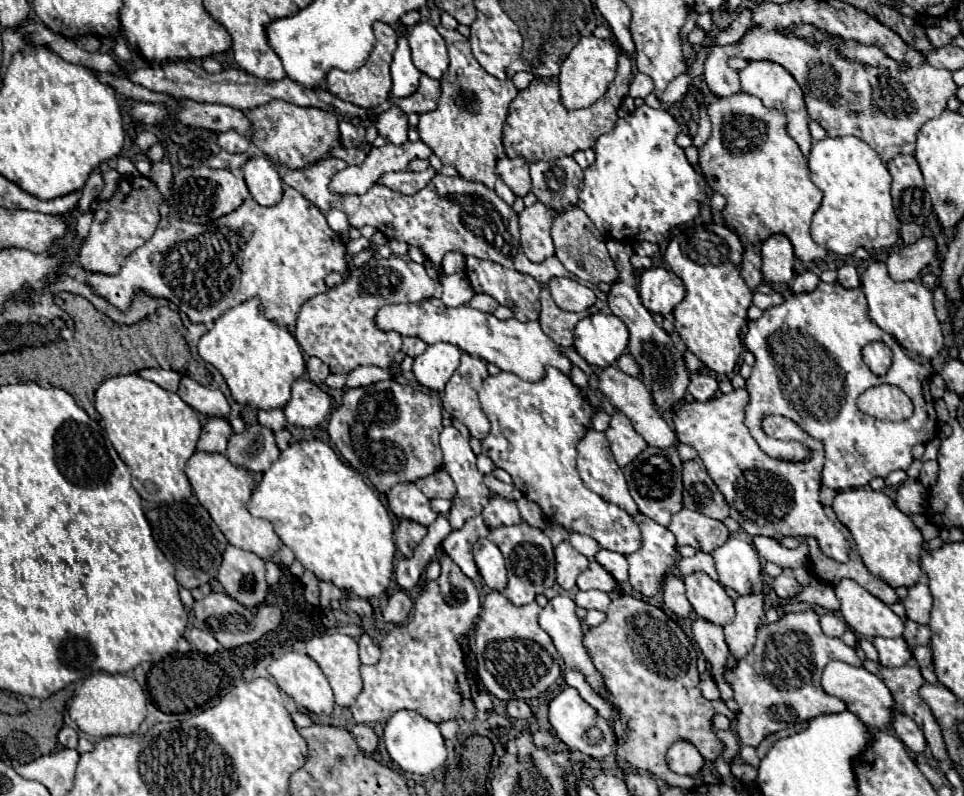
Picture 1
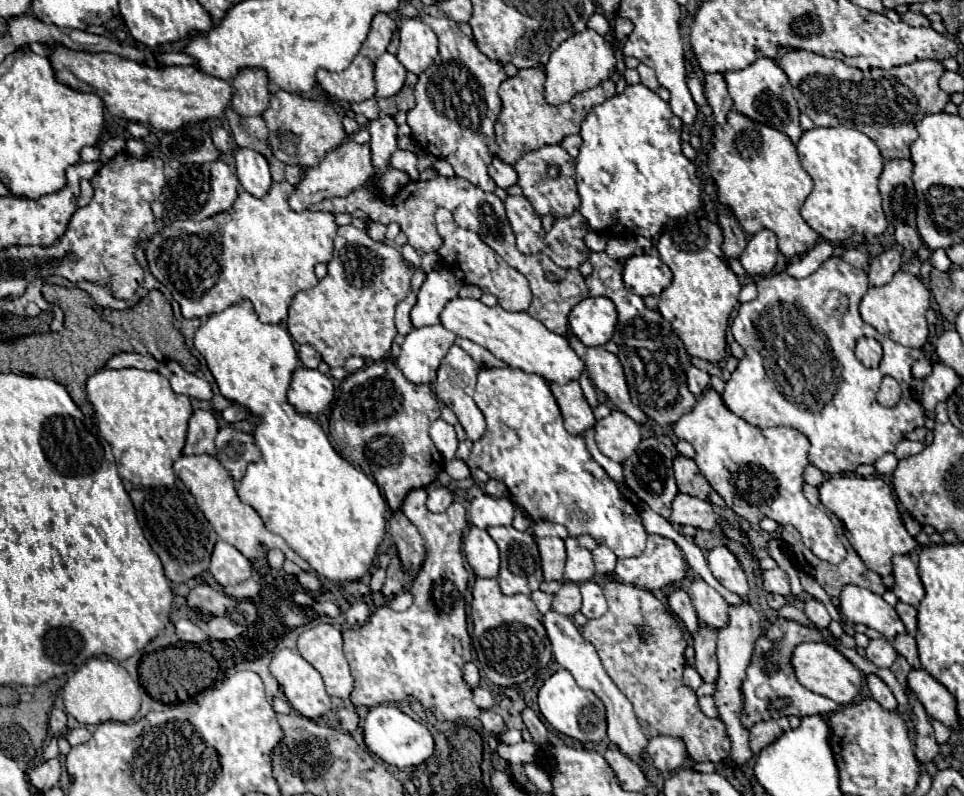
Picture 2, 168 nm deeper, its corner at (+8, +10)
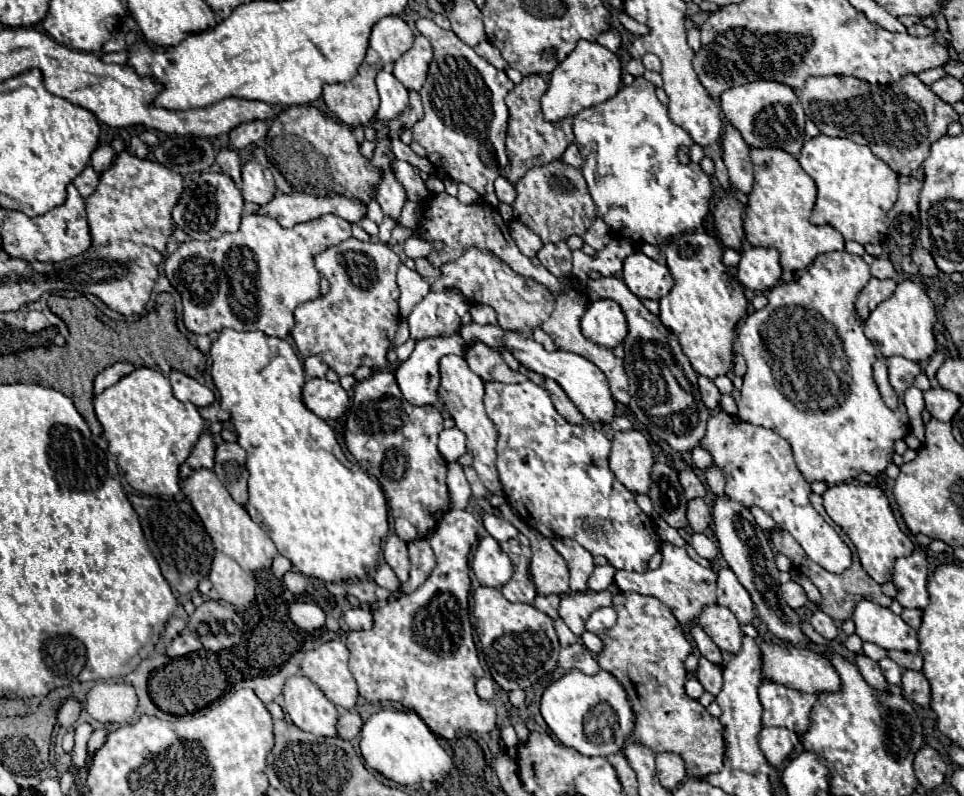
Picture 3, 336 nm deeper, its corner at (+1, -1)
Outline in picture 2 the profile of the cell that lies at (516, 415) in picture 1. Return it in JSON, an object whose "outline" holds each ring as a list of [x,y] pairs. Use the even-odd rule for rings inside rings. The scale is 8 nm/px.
{"outline":[[[480,369],[474,391],[474,401],[486,417],[486,433],[474,443],[468,467],[482,469],[492,479],[502,481],[508,487],[510,501],[524,509],[530,519],[544,519],[564,525],[572,537],[590,535],[598,545],[606,545],[618,557],[642,555],[648,533],[642,525],[638,511],[618,489],[618,483],[594,461],[582,435],[572,435],[564,429],[560,409],[548,389],[548,381],[540,375],[532,375],[520,369]]]}

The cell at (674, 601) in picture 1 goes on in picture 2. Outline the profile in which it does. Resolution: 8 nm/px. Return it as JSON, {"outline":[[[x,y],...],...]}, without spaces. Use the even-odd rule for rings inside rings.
{"outline":[[[672,591],[670,597],[668,597],[668,605],[682,619],[682,623],[686,625],[686,629],[692,635],[700,629],[700,621],[696,617],[696,611],[694,611],[692,601],[690,601],[690,597],[688,597],[686,591]]]}

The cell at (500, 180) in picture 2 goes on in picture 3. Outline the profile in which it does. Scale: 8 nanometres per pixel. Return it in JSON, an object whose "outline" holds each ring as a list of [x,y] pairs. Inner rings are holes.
{"outline":[[[503,176],[495,180],[495,194],[497,194],[497,198],[501,202],[507,202],[507,204],[511,204],[515,200],[515,196],[517,196],[515,186],[507,178],[503,178]]]}

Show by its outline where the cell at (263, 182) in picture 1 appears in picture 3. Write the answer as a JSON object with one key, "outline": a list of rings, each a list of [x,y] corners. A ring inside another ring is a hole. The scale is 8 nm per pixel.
{"outline":[[[249,160],[243,166],[243,186],[241,194],[247,202],[265,206],[275,196],[275,180],[269,172],[269,168],[263,168],[261,164]]]}

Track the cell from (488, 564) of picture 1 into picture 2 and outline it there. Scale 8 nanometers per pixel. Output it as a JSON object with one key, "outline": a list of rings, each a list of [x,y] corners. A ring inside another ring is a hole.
{"outline":[[[470,527],[464,537],[464,555],[478,577],[496,577],[500,569],[500,553],[494,539],[478,527]]]}

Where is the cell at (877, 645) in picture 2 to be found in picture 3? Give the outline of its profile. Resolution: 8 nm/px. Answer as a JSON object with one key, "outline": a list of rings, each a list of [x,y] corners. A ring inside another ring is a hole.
{"outline":[[[883,658],[883,660],[879,660],[879,666],[881,666],[881,672],[891,686],[901,686],[903,668],[897,662],[893,662],[891,658]]]}

